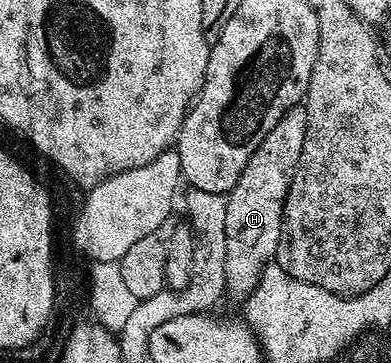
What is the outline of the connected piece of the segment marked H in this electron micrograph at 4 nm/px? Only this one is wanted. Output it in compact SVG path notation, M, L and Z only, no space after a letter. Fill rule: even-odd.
M304 107L288 108L275 122L275 127L267 133L267 138L259 142L255 154L247 158L247 166L243 174L239 174L239 182L225 196L227 206L227 222L225 223L225 292L233 295L237 302L244 301L251 295L263 270L274 263L281 233L281 215L285 209L287 190L291 186L291 178L295 174L295 166L299 166L299 154L303 154L303 138L307 138L307 114Z

